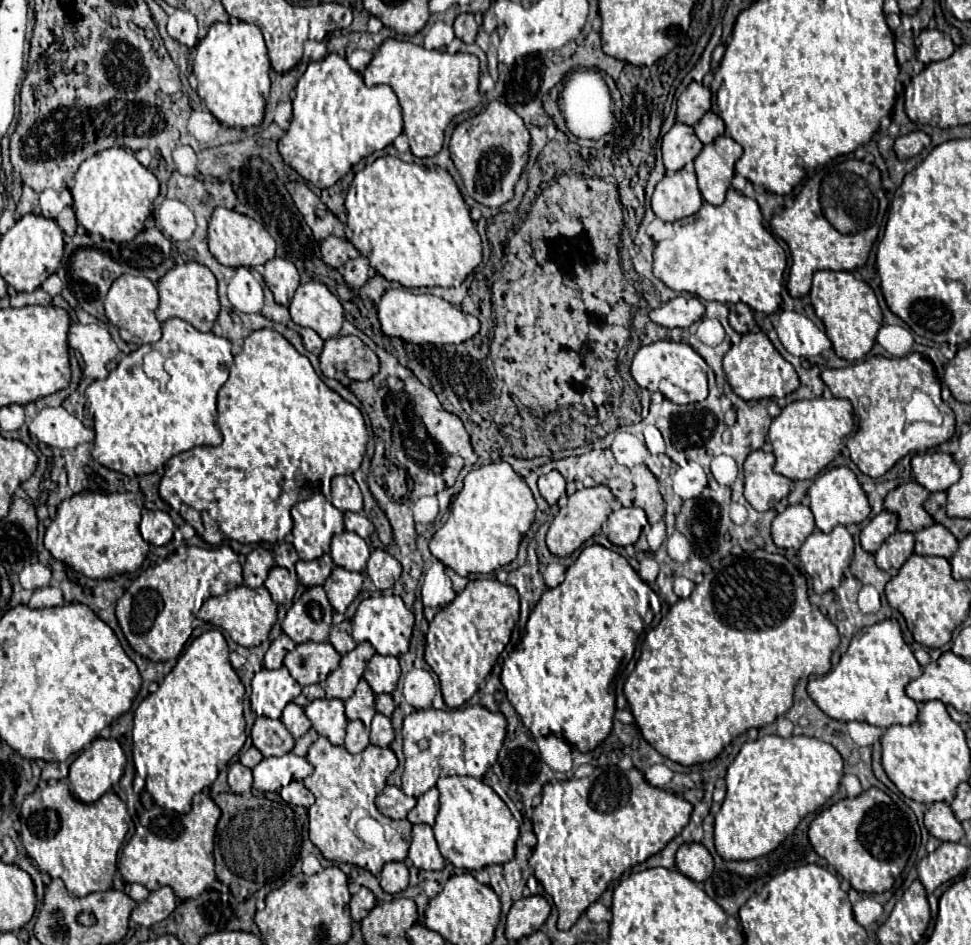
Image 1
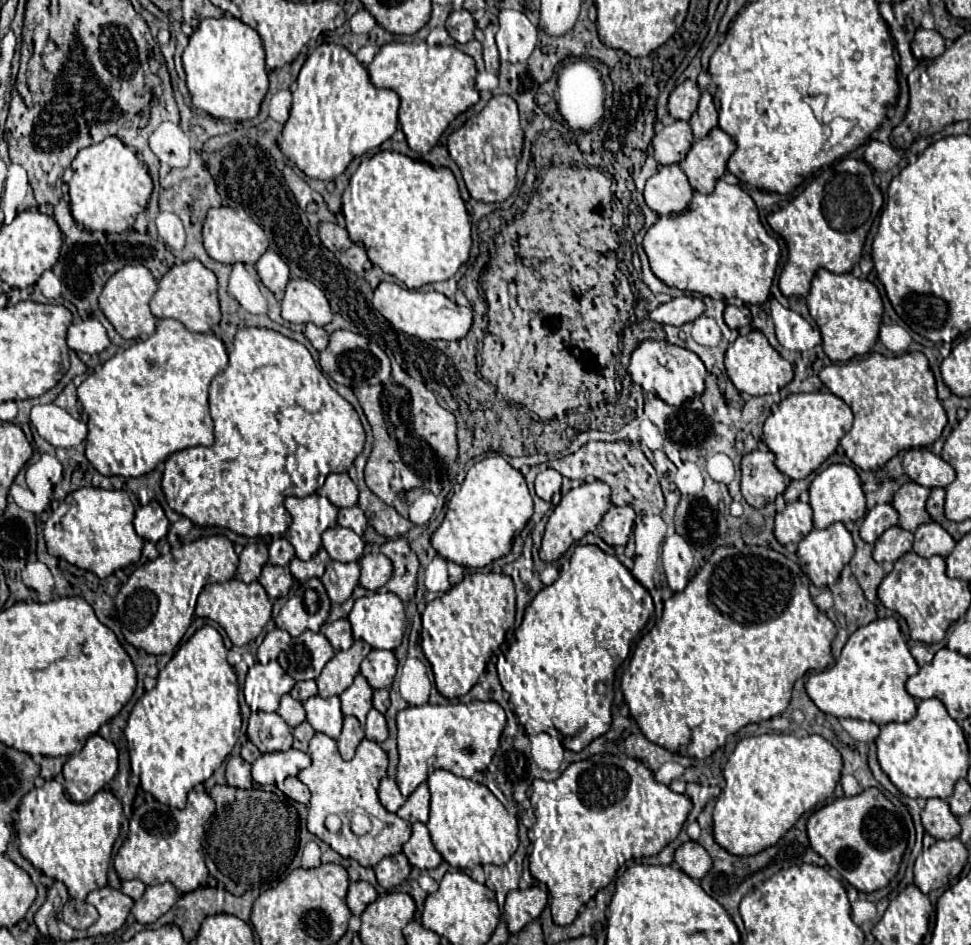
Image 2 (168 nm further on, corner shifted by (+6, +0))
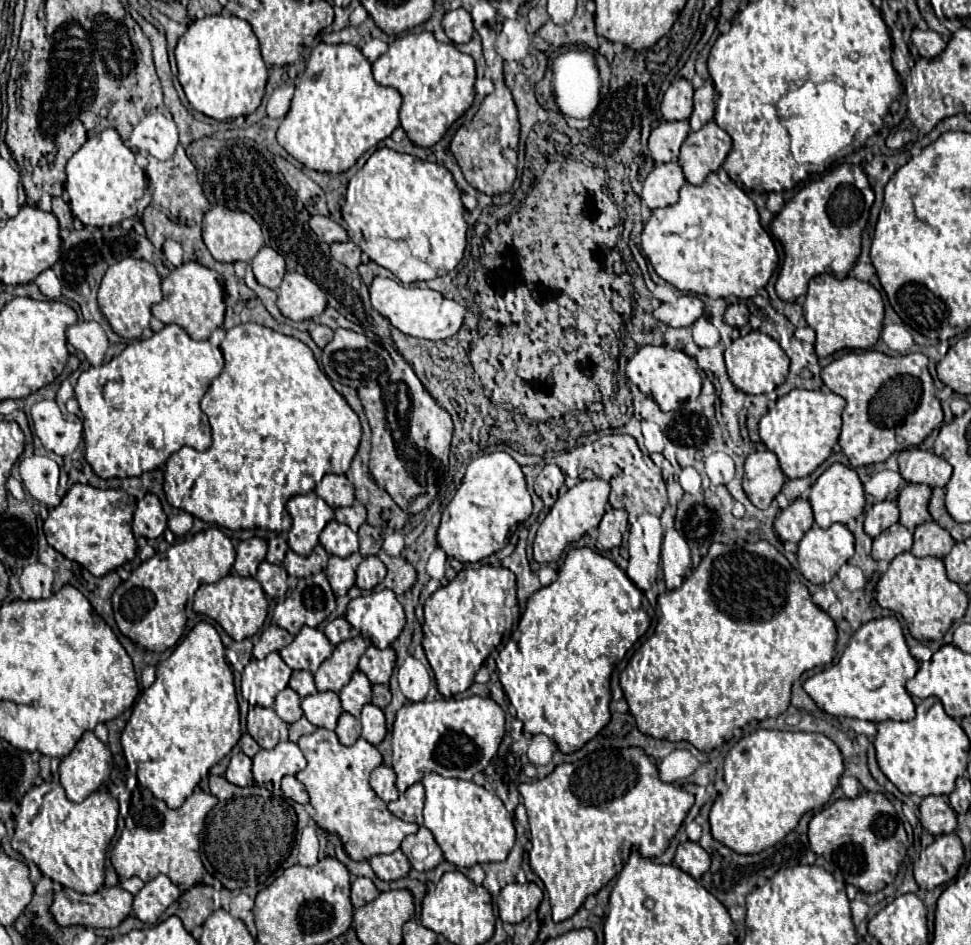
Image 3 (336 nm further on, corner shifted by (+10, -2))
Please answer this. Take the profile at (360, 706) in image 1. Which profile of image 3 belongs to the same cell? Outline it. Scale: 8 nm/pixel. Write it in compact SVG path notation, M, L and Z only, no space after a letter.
M355 672L351 682L339 692L339 698L341 698L343 710L359 718L361 708L371 702L371 682L363 672Z

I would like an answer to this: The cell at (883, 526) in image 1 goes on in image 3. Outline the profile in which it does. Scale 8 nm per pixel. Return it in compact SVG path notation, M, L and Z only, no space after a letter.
M879 502L865 514L865 534L871 538L899 522L899 508L895 502Z

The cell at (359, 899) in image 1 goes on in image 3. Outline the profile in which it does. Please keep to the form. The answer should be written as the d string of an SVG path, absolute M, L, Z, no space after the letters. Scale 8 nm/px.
M355 878L353 886L351 886L351 904L353 904L353 908L363 906L365 902L371 902L377 896L379 896L379 890L375 888L375 884L369 878Z

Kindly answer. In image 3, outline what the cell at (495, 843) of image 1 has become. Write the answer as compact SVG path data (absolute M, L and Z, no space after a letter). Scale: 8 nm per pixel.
M435 772L425 774L425 826L433 832L447 862L459 868L471 868L475 864L503 862L515 844L515 828L509 812L499 796L487 792L475 782L459 778L443 778Z

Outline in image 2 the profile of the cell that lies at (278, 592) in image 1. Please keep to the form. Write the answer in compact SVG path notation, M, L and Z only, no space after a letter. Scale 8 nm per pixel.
M265 564L263 572L259 576L259 584L265 588L269 598L285 598L289 594L289 590L291 590L293 576L291 576L289 568Z

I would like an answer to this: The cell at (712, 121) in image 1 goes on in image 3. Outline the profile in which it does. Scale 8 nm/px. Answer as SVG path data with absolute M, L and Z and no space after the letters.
M705 80L705 86L695 90L695 110L689 118L689 126L693 132L701 130L707 122L715 116L715 102L713 102L713 82Z

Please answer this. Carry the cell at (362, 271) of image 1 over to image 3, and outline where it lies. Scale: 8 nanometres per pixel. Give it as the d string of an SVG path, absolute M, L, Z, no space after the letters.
M335 242L331 244L331 256L345 264L349 270L357 270L361 264L361 250L353 242Z

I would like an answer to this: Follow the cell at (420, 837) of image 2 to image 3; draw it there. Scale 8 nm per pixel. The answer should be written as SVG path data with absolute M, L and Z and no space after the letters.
M419 826L419 830L415 834L407 836L401 842L401 850L409 858L411 866L419 872L431 870L443 860L441 848L437 846L433 834L425 826Z

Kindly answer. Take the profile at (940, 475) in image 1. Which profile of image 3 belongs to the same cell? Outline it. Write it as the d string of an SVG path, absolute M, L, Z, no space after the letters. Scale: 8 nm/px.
M909 448L909 450L899 452L897 462L899 462L899 472L905 478L905 482L927 484L931 488L935 486L943 488L949 482L951 470L953 470L949 462L921 448Z

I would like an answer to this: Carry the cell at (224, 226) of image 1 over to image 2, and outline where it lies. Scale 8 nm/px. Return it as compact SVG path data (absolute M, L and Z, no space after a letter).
M229 206L211 208L207 212L207 220L203 224L203 242L209 256L223 264L235 264L235 262L255 264L267 250L267 236L261 230L261 226L251 218L251 214Z

